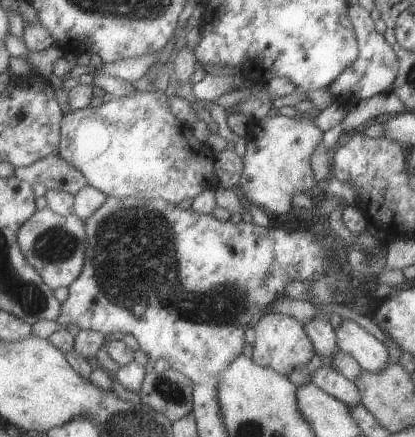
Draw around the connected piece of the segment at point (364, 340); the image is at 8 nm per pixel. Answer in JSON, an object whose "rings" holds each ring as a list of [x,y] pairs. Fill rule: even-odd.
{"rings":[[[344,319],[333,331],[339,350],[354,358],[362,371],[377,373],[390,362],[384,344],[364,331],[356,322]]]}

